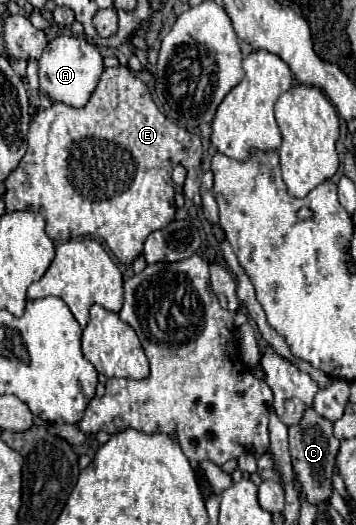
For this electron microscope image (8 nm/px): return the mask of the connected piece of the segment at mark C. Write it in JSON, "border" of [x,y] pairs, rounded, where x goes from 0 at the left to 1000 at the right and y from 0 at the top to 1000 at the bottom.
{"border":[[[860,777],[848,804],[837,811],[809,815],[809,834],[815,834],[815,865],[820,865],[820,888],[831,899],[831,910],[848,926],[848,937],[865,956],[893,960],[904,952],[927,949],[927,926],[933,926],[933,899],[944,891],[944,861],[949,861],[949,834],[933,827],[933,804],[904,796],[899,789],[882,785],[882,777]]]}

